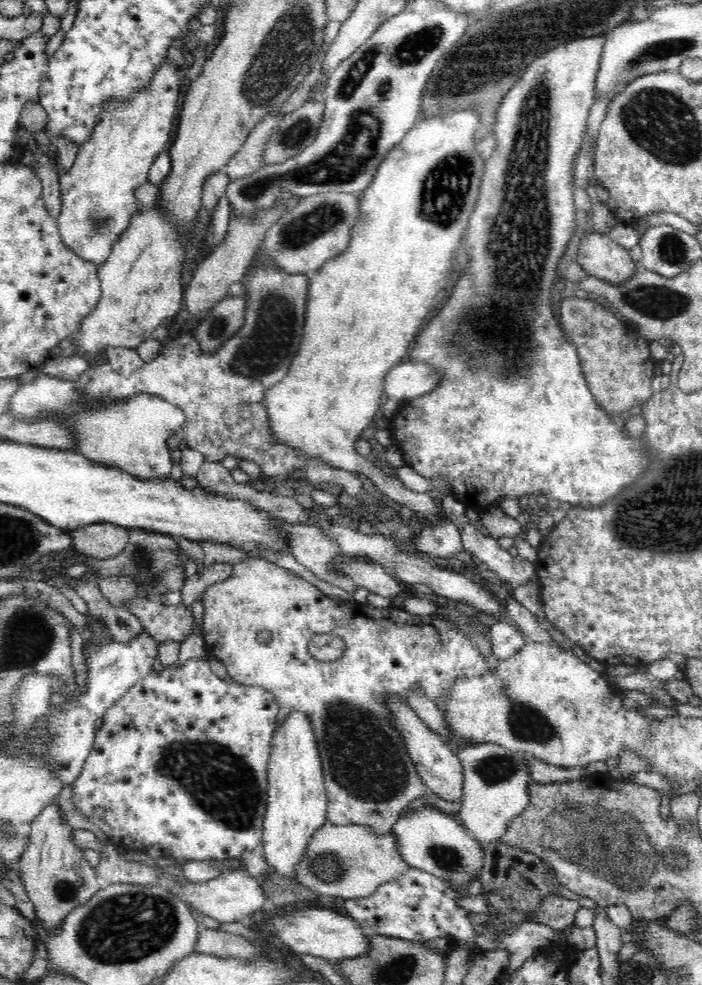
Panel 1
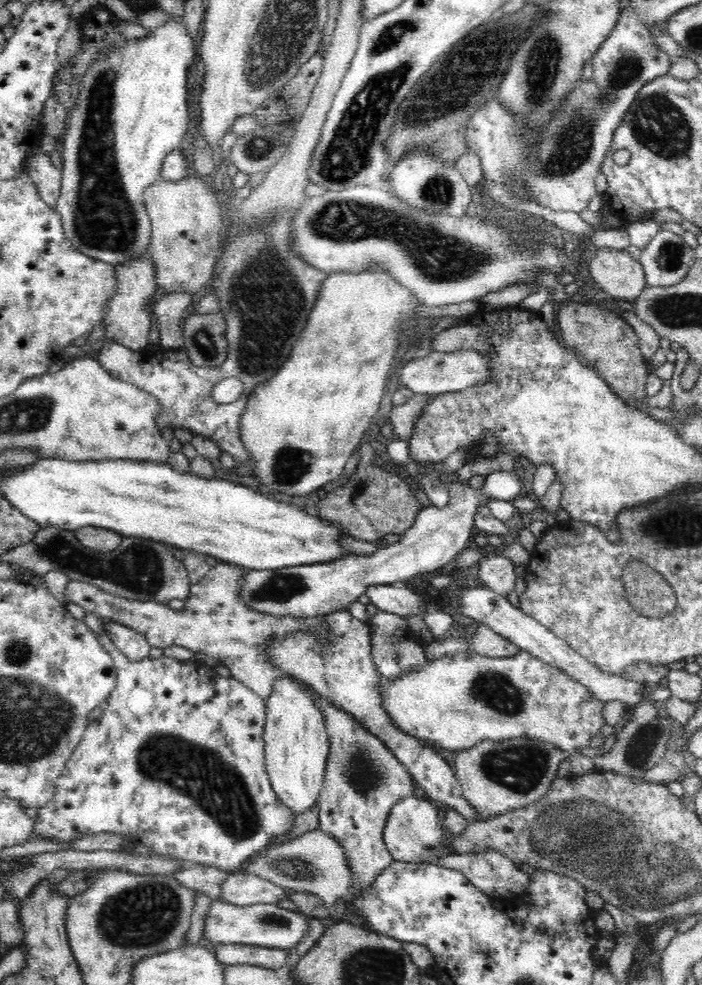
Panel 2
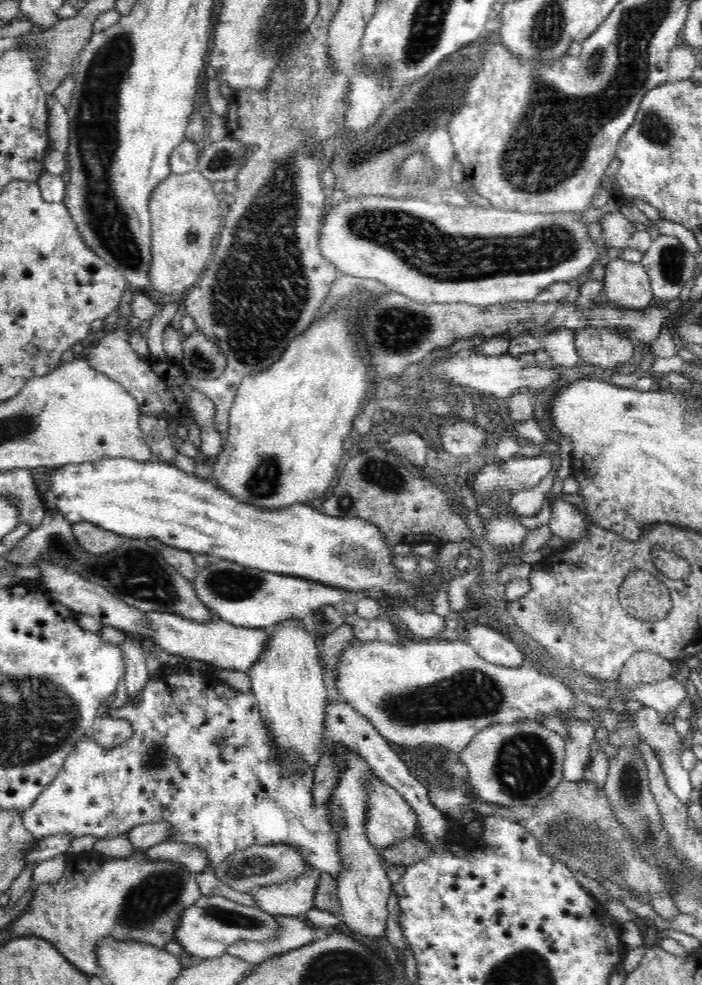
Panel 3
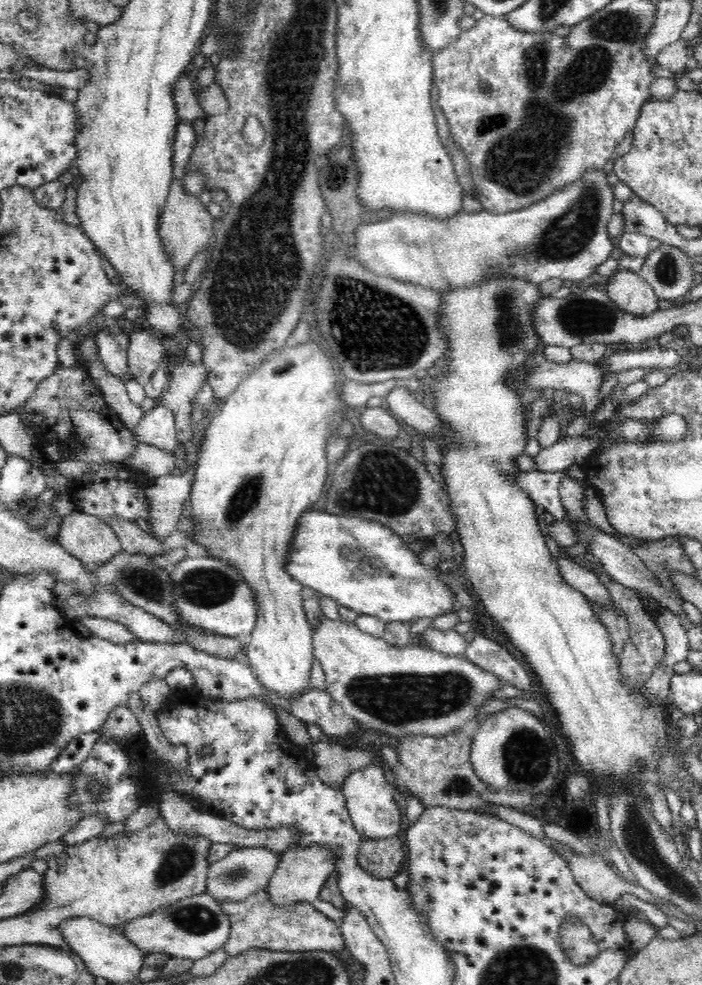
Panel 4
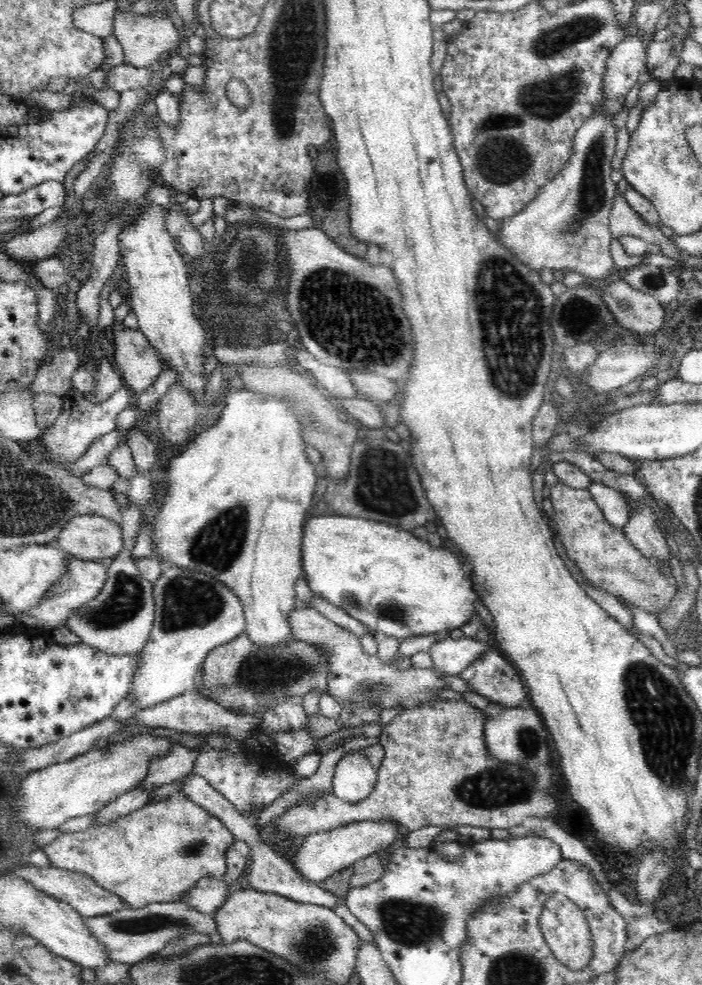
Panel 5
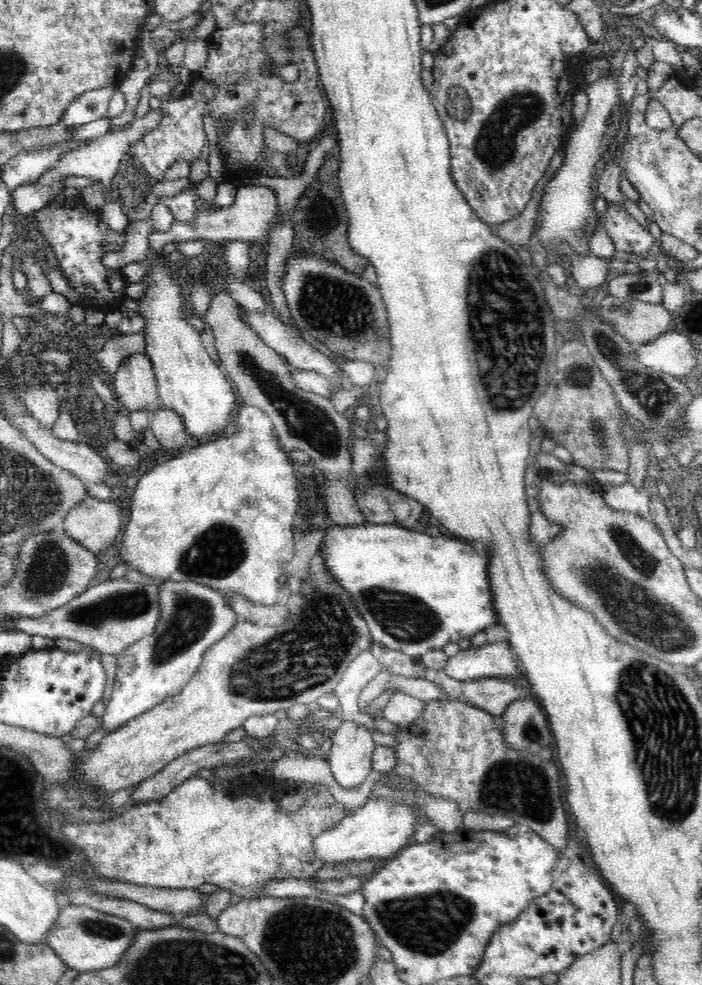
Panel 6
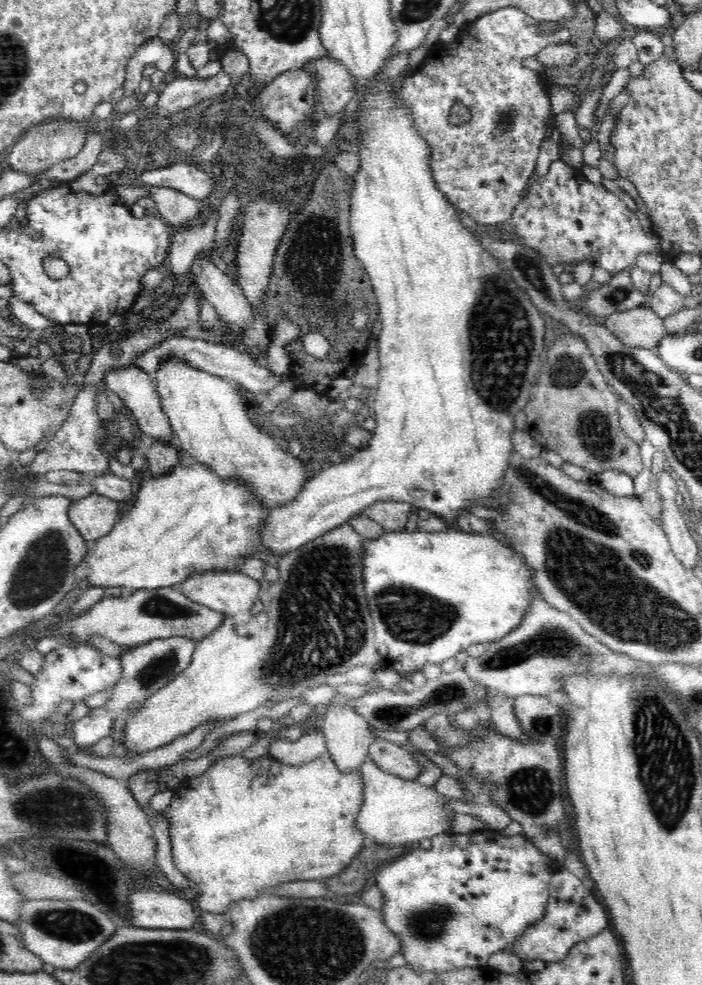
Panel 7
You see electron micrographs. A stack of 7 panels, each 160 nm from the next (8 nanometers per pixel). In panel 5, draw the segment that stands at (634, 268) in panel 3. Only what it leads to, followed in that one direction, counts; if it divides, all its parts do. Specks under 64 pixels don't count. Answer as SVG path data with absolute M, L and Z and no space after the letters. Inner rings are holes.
M616 280L600 290L603 302L616 318L616 324L628 328L632 334L655 334L663 326L666 310L656 298L645 292L634 289L626 280Z

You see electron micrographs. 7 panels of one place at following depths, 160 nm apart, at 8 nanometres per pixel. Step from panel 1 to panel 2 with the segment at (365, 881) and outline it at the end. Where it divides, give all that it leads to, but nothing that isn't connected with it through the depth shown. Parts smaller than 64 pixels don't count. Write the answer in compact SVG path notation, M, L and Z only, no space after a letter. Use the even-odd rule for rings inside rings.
M320 827L292 841L269 849L262 857L253 859L253 864L242 873L258 875L290 891L309 892L332 905L338 898L347 898L352 890L352 869L340 841Z

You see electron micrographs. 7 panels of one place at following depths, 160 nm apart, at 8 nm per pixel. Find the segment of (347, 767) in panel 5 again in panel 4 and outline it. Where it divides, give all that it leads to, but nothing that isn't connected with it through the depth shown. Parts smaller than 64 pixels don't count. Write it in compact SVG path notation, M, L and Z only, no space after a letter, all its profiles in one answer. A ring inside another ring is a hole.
M378 764L354 770L346 778L342 790L350 818L361 837L378 840L396 836L400 832L402 814L394 799L395 788L389 781L386 768Z

